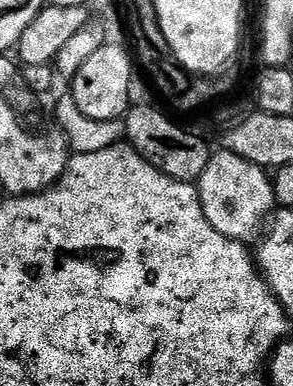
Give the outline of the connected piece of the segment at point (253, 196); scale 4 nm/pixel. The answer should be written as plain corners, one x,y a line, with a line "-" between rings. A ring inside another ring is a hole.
227,151
219,152
213,152
209,156
200,176
200,205
204,208
206,219
210,227
214,227
214,231
226,235
231,241
248,243
255,235
256,228
263,223
264,216
273,212
272,181
261,166

